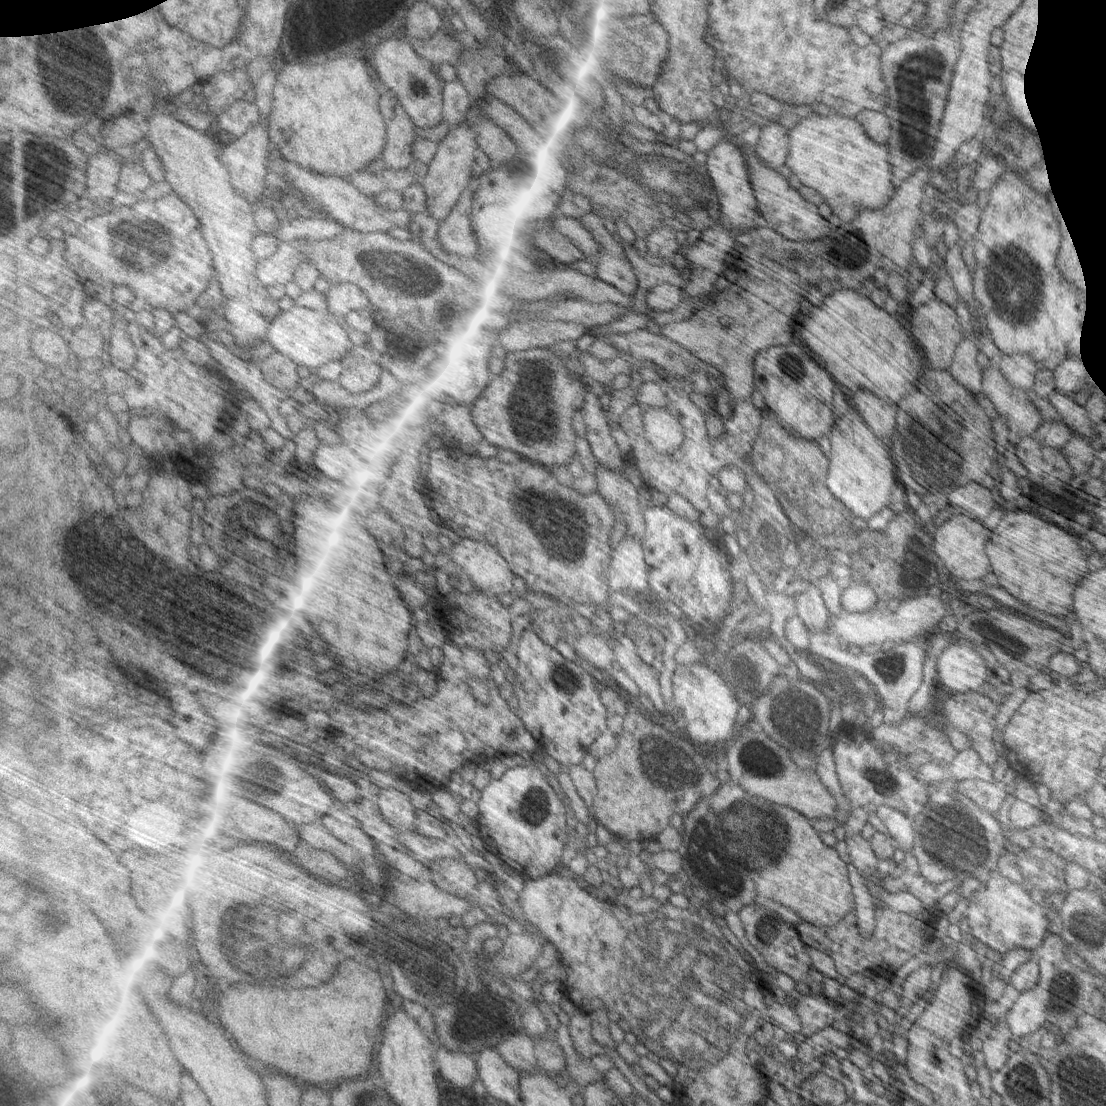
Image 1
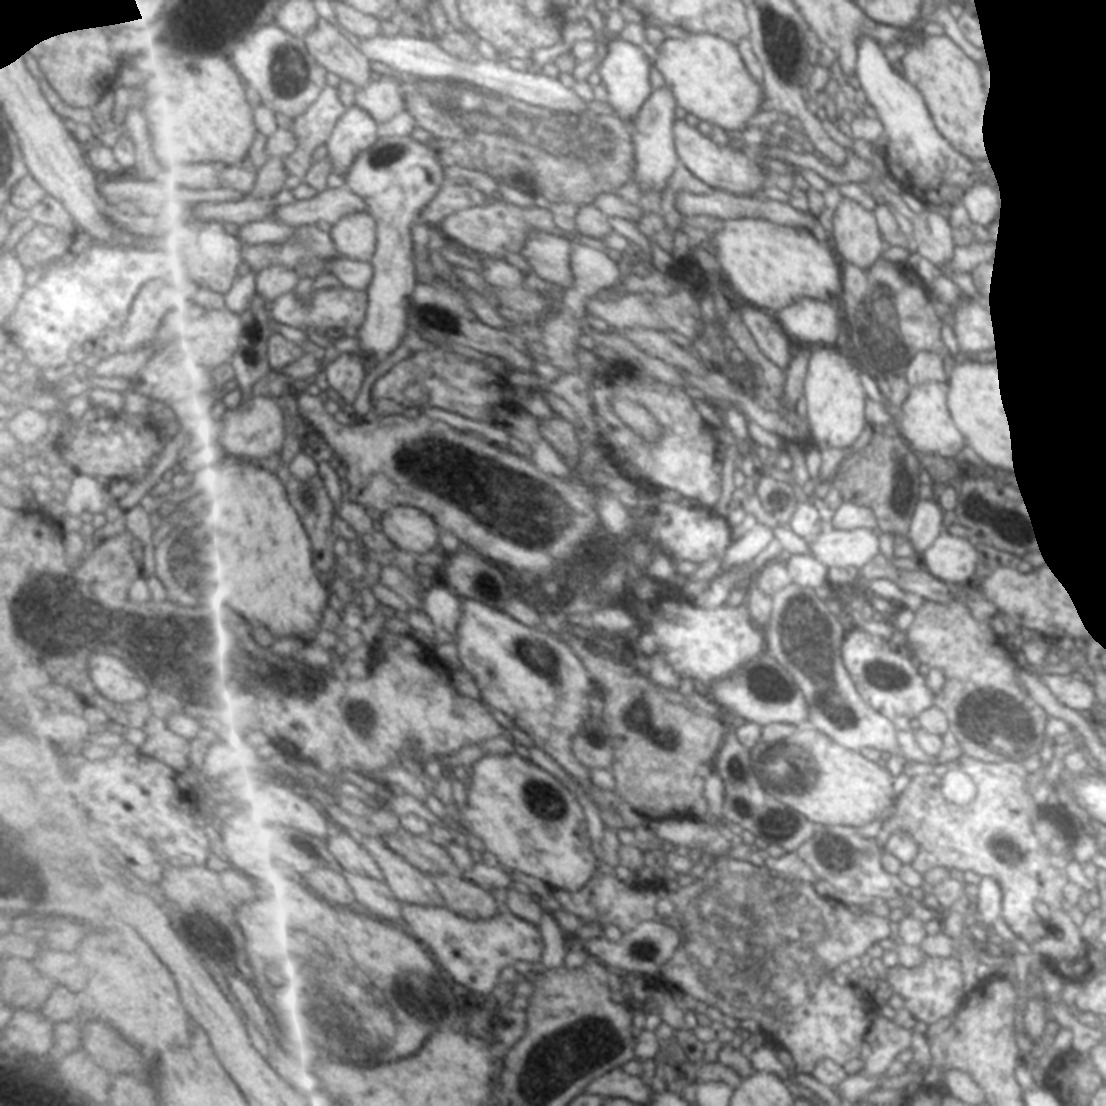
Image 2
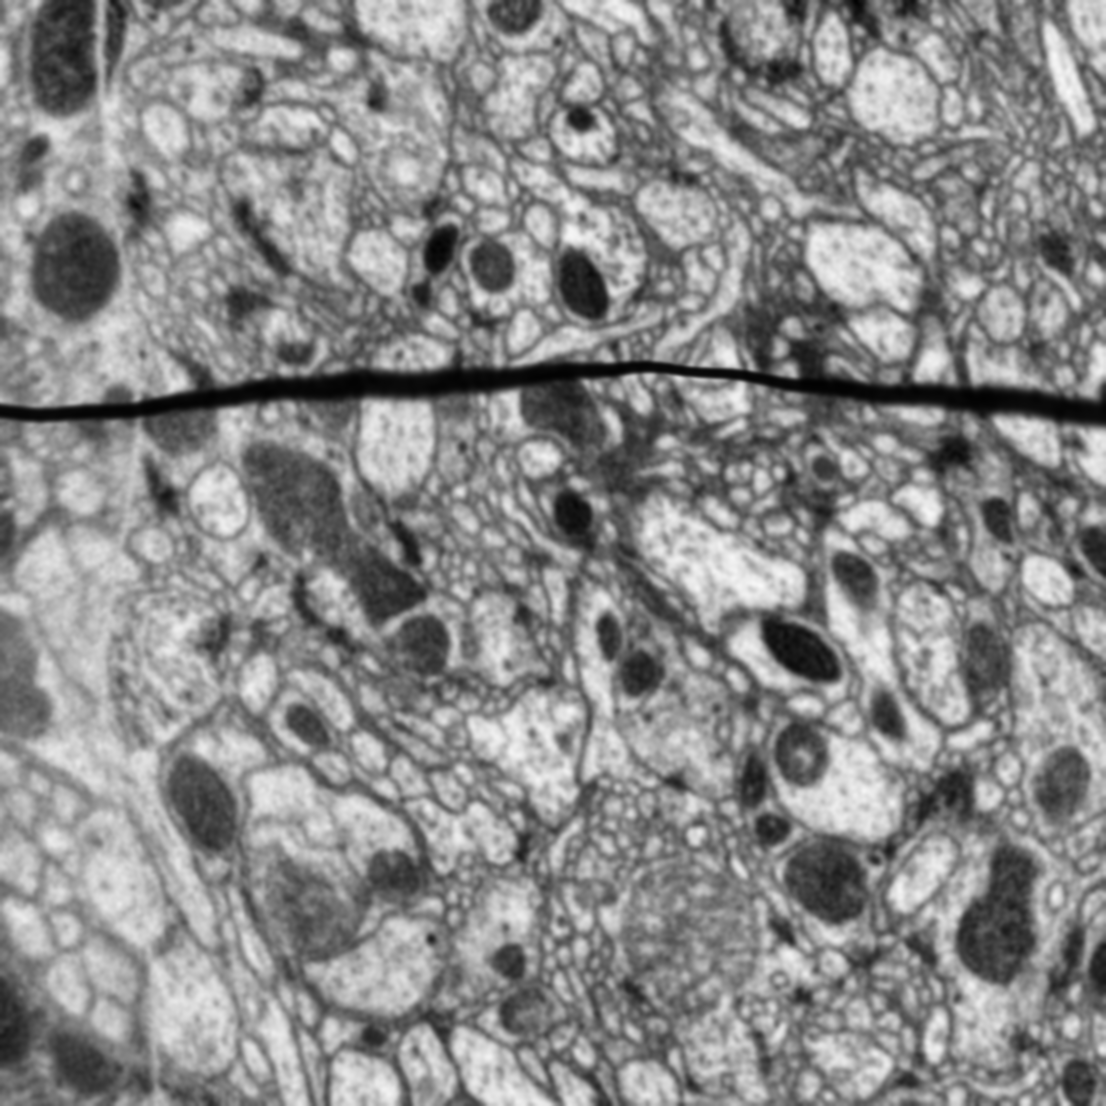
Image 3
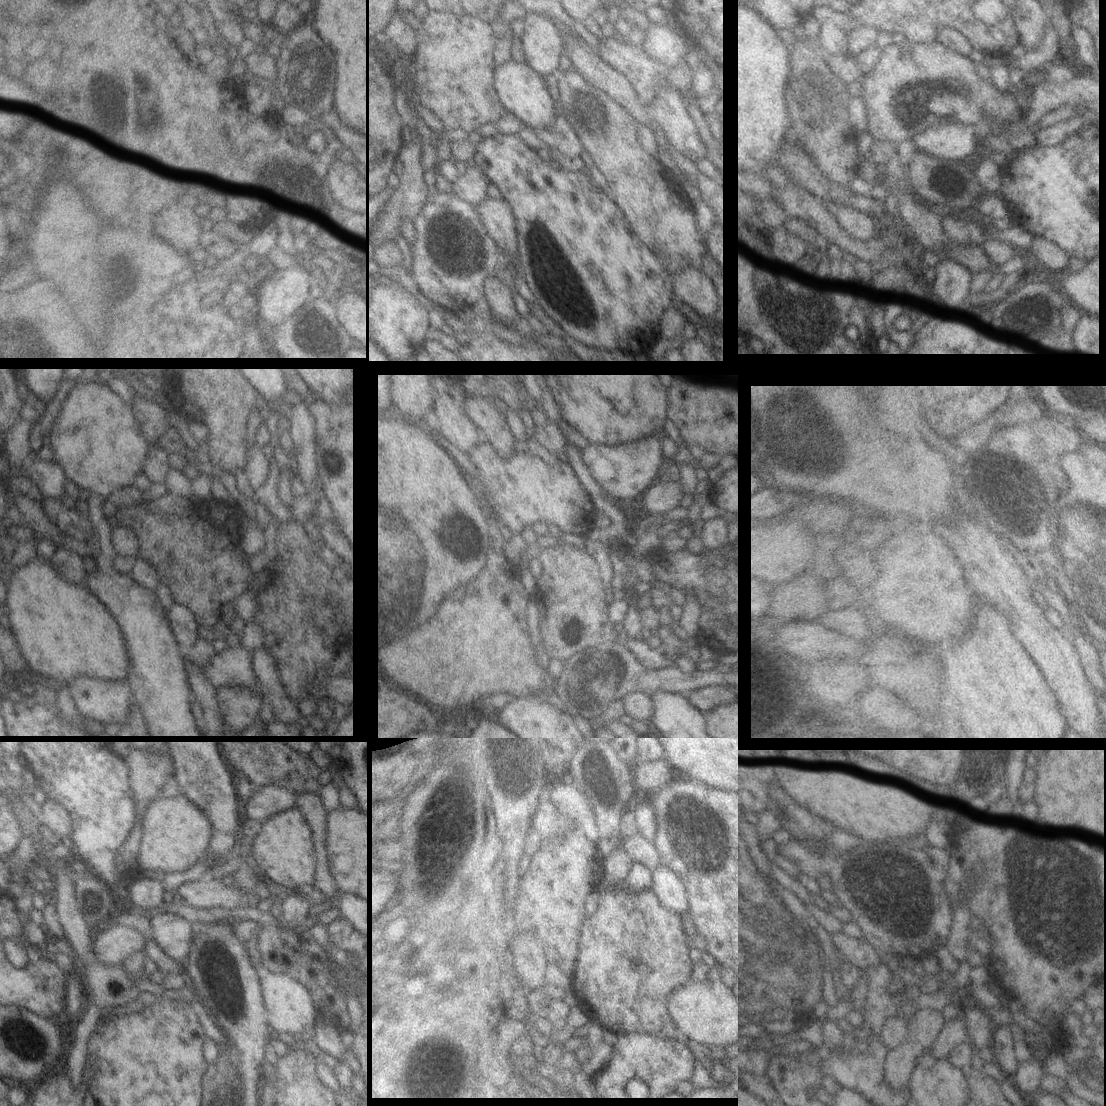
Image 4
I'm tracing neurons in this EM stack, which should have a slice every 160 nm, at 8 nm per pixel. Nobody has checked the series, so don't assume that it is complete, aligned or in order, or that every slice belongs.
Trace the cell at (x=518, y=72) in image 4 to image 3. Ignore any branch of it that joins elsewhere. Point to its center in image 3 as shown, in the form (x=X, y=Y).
(x=588, y=135)

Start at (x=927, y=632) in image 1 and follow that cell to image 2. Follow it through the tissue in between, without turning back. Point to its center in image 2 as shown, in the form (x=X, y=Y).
(x=858, y=546)

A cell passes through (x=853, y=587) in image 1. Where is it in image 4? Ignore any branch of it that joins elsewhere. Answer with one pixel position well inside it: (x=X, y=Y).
(x=174, y=933)

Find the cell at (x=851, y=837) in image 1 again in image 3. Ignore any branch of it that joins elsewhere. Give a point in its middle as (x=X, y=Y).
(x=858, y=601)

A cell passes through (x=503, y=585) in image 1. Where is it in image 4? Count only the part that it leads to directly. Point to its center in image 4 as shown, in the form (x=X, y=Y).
(x=953, y=140)

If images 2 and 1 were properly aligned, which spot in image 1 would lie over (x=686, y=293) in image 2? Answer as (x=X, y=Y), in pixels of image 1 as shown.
(x=724, y=324)

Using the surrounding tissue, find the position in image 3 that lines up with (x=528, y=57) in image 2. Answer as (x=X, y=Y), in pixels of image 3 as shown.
(x=747, y=53)

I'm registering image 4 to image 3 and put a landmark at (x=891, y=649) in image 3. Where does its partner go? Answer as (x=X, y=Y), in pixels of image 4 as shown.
(x=149, y=1071)

